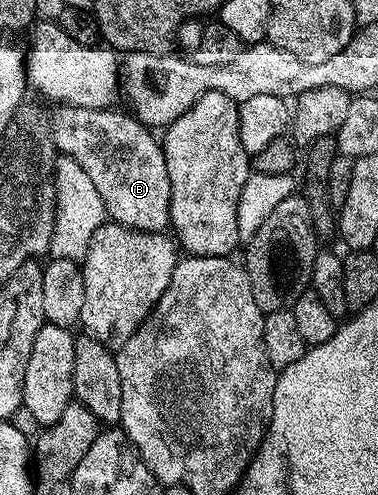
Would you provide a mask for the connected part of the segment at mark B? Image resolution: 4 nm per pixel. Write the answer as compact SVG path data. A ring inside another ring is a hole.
M58 105L50 117L55 150L76 159L104 199L109 220L115 225L160 233L170 229L170 184L161 140L132 115L121 117L110 109L80 109Z

